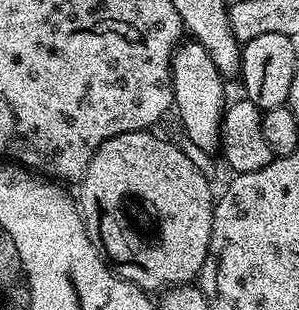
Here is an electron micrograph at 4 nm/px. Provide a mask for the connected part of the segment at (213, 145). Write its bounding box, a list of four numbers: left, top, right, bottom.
[172,41,225,154]

